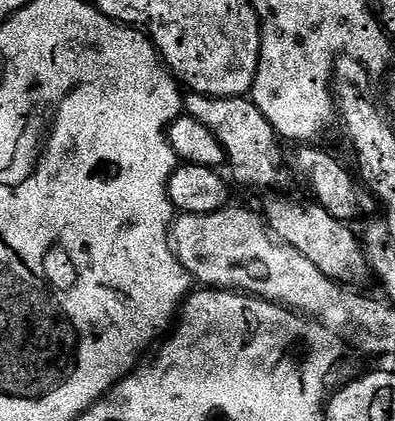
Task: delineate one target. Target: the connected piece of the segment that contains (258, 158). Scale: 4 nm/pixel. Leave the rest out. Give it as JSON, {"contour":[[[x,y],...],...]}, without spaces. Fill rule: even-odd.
{"contour":[[[186,93],[183,98],[186,115],[211,128],[225,149],[228,169],[233,169],[232,181],[241,186],[258,186],[261,192],[277,188],[287,174],[287,154],[281,151],[282,139],[277,129],[259,112],[259,108],[248,97],[216,98],[206,94]]]}

